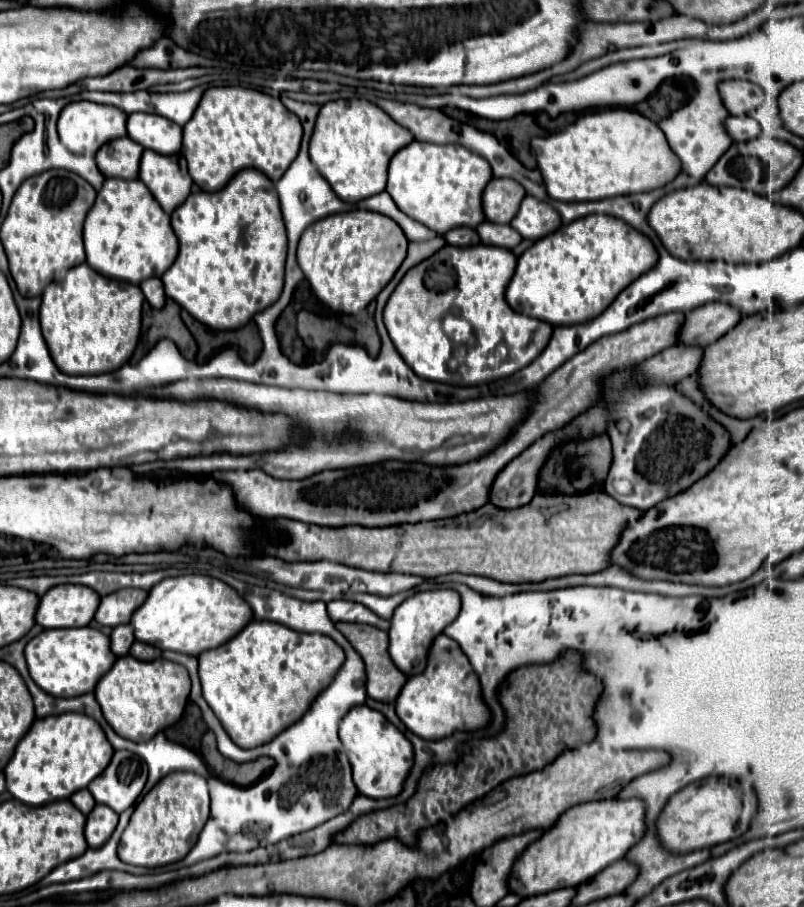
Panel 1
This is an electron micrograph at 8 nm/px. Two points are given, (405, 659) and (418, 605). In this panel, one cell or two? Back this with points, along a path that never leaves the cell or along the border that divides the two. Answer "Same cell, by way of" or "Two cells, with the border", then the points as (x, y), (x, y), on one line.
Same cell, by way of (400, 659), (409, 622)

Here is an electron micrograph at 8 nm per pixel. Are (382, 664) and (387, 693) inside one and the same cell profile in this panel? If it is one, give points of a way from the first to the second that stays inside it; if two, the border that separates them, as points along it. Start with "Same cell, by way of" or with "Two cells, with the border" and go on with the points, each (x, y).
Same cell, by way of (384, 679)

